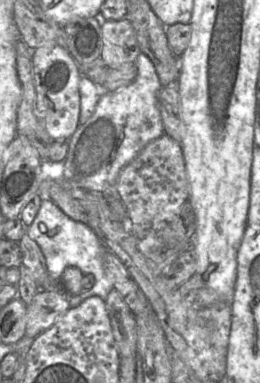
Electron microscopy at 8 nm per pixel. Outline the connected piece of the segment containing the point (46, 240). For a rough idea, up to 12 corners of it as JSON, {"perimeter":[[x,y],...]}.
{"perimeter":[[42,200],[27,233],[49,275],[67,267],[94,277],[70,307],[105,300],[114,285],[103,267],[107,250],[86,224]]}

